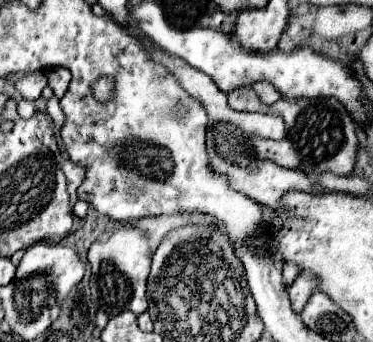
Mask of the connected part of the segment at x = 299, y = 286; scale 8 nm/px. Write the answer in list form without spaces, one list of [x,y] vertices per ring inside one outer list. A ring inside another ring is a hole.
[[[299,273],[297,279],[293,281],[293,285],[287,289],[289,293],[289,299],[291,299],[291,309],[295,313],[301,313],[305,303],[309,301],[311,293],[315,291],[317,287],[317,277],[313,277],[311,273]]]

